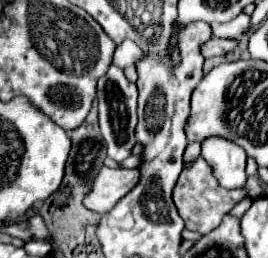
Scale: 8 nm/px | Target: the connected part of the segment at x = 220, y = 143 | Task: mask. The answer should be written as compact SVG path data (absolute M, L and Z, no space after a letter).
M210 137L210 139L206 139L202 143L202 157L208 161L208 165L214 171L216 181L224 189L244 189L244 191L248 191L248 187L246 187L246 181L248 181L248 175L246 175L246 153L236 143L230 143L228 139L220 139L220 137Z

